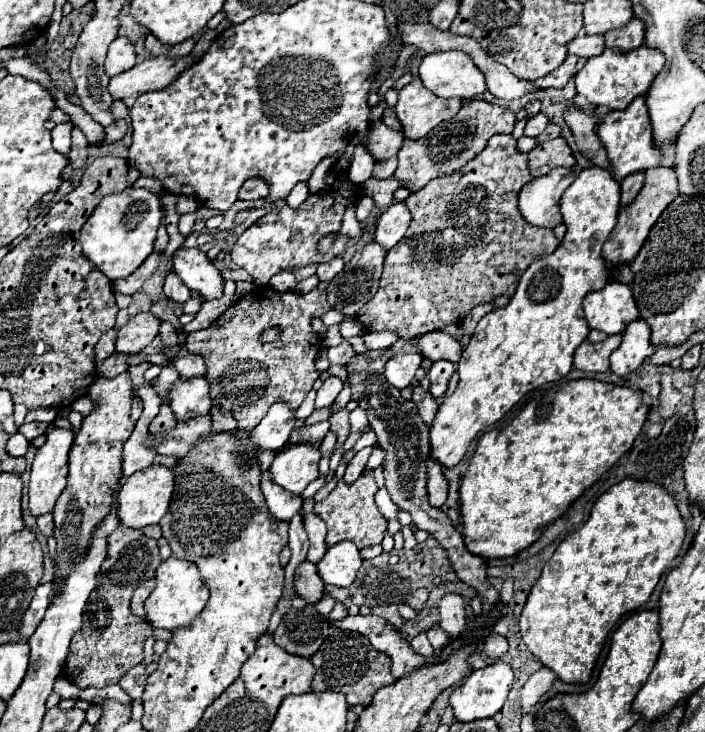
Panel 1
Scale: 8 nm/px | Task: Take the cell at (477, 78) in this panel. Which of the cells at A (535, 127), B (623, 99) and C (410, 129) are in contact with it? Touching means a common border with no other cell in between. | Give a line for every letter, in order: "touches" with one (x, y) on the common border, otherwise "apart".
A: apart
B: apart
C: touches (436, 94)

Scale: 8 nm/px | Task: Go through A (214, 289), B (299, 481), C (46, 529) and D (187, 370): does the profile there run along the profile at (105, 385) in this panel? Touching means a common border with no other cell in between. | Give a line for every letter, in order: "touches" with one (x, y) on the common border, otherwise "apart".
A: apart
B: apart
C: touches (53, 523)
D: apart

